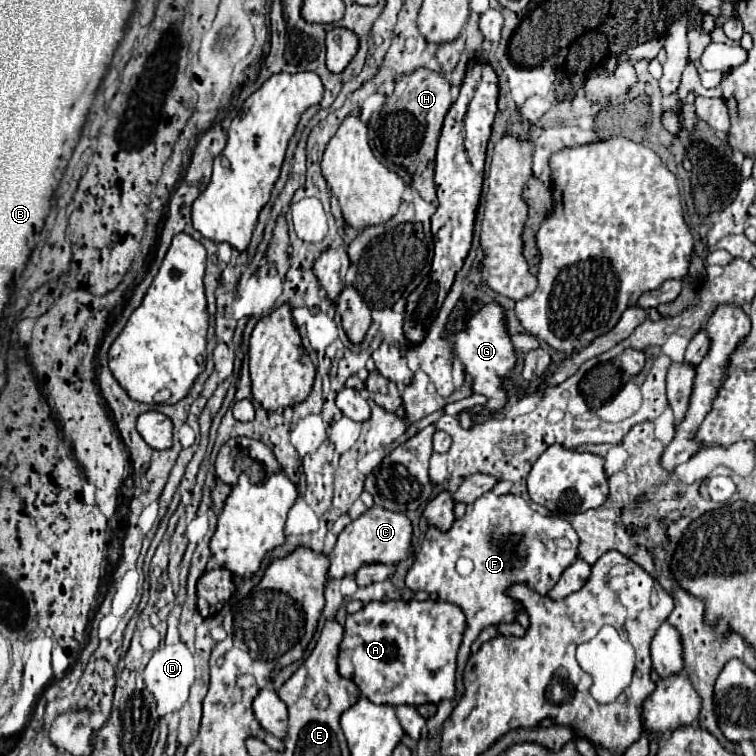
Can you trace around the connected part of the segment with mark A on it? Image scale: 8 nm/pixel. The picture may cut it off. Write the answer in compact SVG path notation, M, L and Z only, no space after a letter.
M444 600L368 602L360 612L346 618L338 658L340 674L354 680L374 704L420 706L452 700L456 696L456 654L464 624L462 608Z

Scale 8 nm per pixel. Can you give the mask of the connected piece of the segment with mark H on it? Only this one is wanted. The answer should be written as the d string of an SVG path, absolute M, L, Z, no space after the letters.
M422 68L412 72L410 76L402 76L396 82L394 92L388 96L384 108L380 110L380 118L374 130L378 132L378 138L382 142L384 156L390 162L408 170L408 174L412 176L412 186L428 202L436 200L434 156L442 132L442 122L450 106L452 106L450 84L440 74Z

